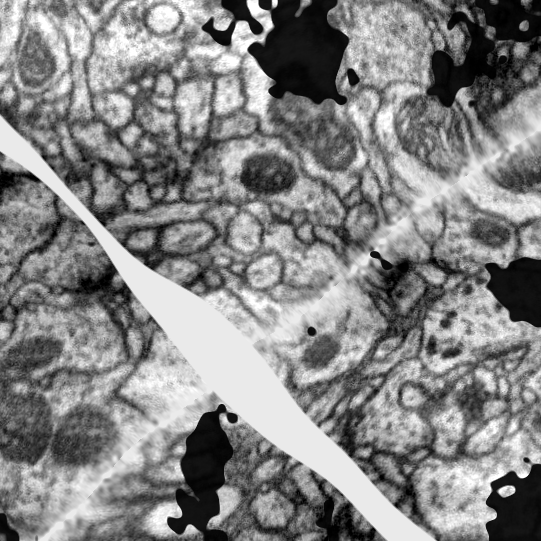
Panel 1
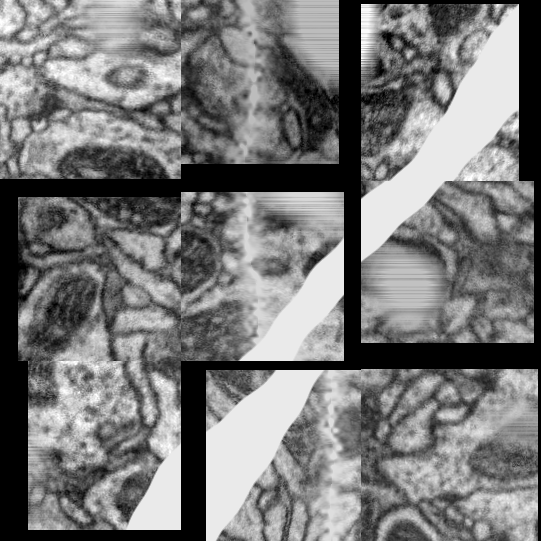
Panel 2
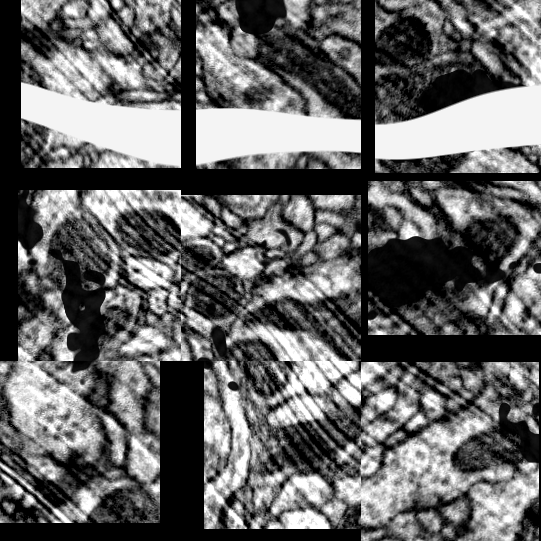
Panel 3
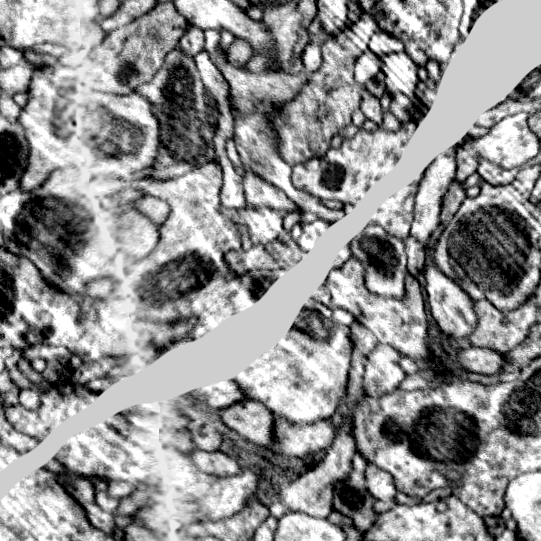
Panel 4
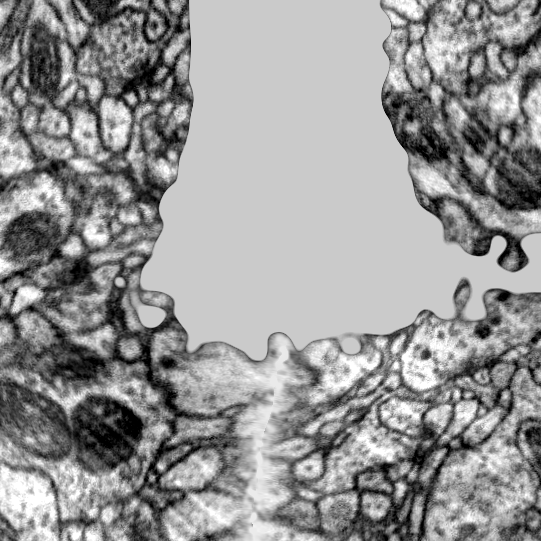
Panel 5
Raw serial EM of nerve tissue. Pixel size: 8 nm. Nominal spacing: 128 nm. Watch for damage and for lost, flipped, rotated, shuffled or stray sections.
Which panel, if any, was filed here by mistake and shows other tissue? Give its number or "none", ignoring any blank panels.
none

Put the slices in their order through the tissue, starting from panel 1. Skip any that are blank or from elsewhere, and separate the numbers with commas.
1, 5, 4, 3, 2

